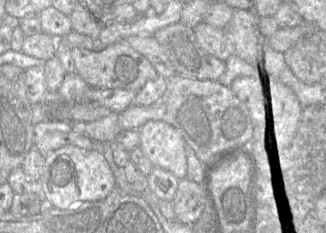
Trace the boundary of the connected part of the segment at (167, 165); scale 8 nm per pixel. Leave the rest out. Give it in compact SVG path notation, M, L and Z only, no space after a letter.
M158 120L145 122L137 131L138 147L153 167L166 170L178 180L186 178L187 162L184 149L188 144L179 131Z

